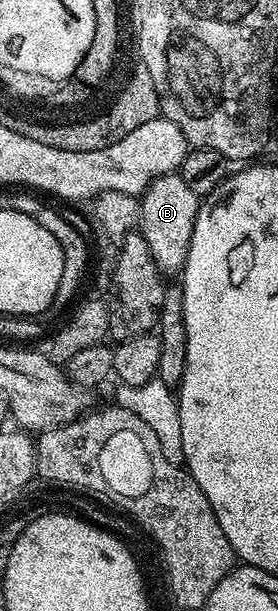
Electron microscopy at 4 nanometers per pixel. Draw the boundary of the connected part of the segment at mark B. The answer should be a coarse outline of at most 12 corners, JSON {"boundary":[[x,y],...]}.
{"boundary":[[181,172],[141,194],[140,232],[164,275],[181,274],[200,199]]}

